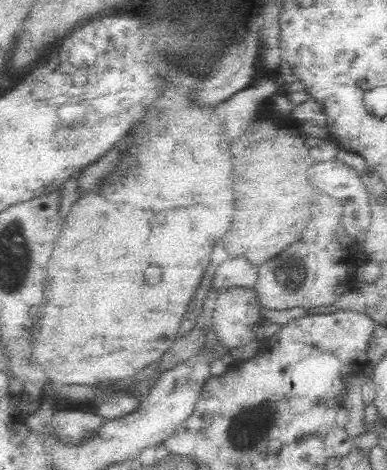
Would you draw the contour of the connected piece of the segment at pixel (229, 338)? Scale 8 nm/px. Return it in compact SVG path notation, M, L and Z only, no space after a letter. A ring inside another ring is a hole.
M232 286L217 294L213 310L212 331L216 334L221 345L225 345L229 349L239 348L249 341L260 337L256 327L263 321L258 304L256 304L253 287Z

